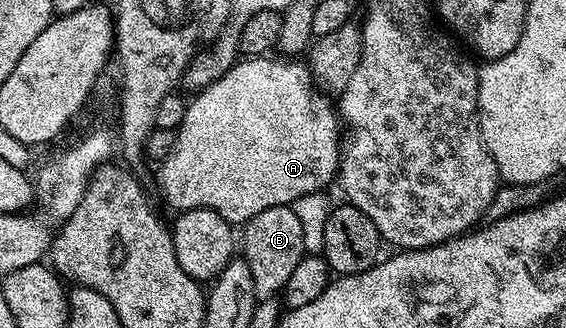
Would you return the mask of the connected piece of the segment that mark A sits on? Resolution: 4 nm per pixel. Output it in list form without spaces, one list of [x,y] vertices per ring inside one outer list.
[[[246,56],[235,62],[233,68],[224,72],[210,86],[201,87],[193,99],[189,99],[182,125],[176,131],[174,151],[157,167],[158,186],[162,189],[162,198],[174,209],[181,212],[188,209],[214,209],[231,224],[245,224],[252,216],[264,212],[264,208],[289,206],[300,196],[325,191],[330,181],[335,181],[340,170],[340,118],[336,106],[329,102],[327,95],[319,90],[310,76],[309,65],[302,60],[291,60],[286,56]]]

